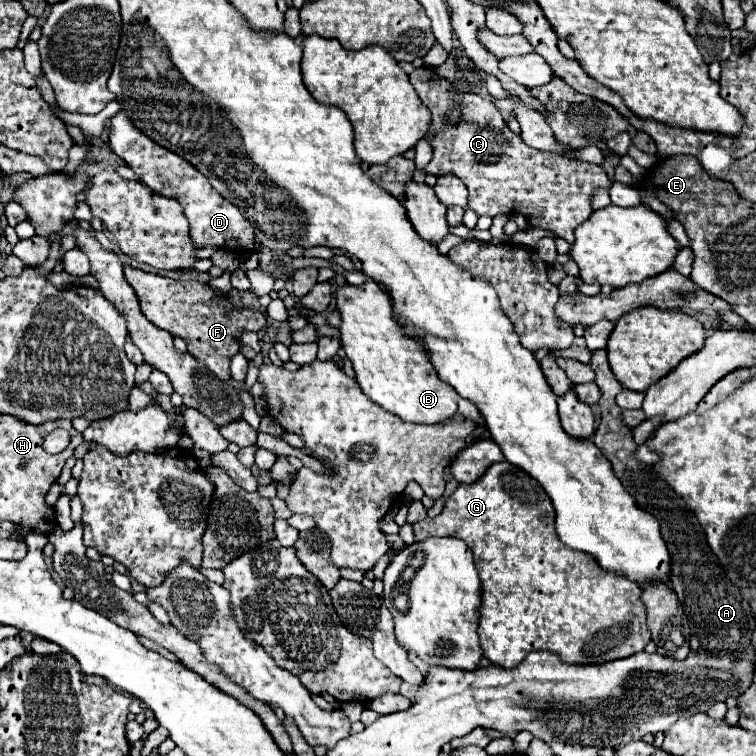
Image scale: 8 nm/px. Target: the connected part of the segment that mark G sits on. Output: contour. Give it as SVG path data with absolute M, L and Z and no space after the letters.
M509 462L493 464L471 484L459 484L447 498L443 512L435 518L415 522L413 532L417 540L455 536L471 548L483 586L479 620L481 648L483 656L501 668L521 664L533 650L549 650L571 664L605 664L641 652L651 640L645 624L641 586L605 572L589 554L565 548L555 534L555 512L547 492L527 472Z

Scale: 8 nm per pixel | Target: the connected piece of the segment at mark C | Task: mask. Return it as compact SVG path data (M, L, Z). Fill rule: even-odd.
M415 68L409 78L421 102L431 110L431 124L423 140L429 140L433 158L425 172L435 176L455 174L461 178L469 190L469 208L475 210L477 216L495 218L501 212L523 214L529 226L551 232L553 236L539 240L535 250L543 262L555 262L555 238L565 238L569 244L575 240L573 230L593 212L593 194L611 188L607 172L599 164L569 160L553 152L529 148L519 134L509 130L491 100L485 100L479 94L453 90L451 82L437 76L431 68ZM455 96L461 96L461 118L457 124L447 118L449 108L455 104Z

